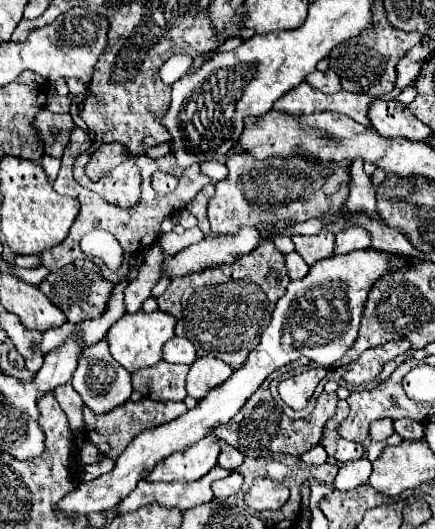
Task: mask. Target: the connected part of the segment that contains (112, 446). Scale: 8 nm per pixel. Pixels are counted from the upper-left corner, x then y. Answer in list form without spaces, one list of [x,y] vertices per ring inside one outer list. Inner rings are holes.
[[[142,398],[140,402],[132,402],[128,400],[124,406],[114,408],[112,412],[96,418],[92,416],[92,412],[88,412],[88,408],[84,408],[84,424],[86,424],[86,436],[92,444],[96,444],[96,448],[110,458],[118,458],[124,448],[146,428],[156,428],[160,424],[166,424],[178,416],[182,416],[184,412],[188,412],[184,402],[154,402],[148,398]]]

